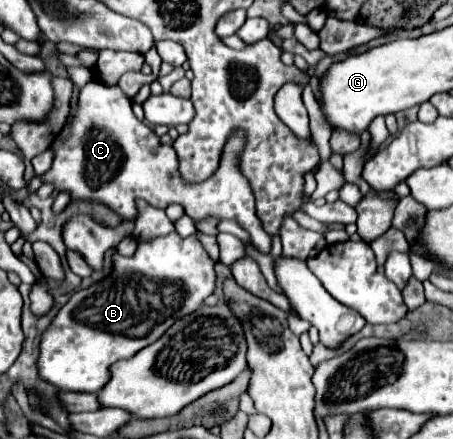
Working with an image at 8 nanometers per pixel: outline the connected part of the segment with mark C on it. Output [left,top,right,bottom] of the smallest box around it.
[41,79,271,253]

